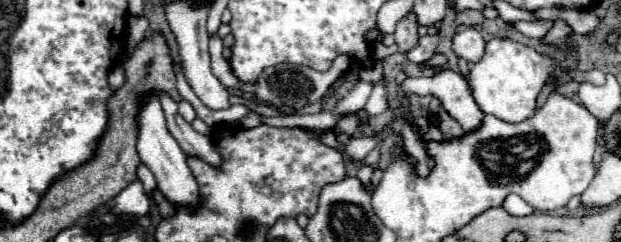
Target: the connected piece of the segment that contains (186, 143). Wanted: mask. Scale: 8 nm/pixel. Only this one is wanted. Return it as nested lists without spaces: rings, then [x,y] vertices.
[[[167,94],[161,96],[161,108],[165,112],[165,120],[167,120],[167,128],[171,132],[171,136],[177,140],[177,144],[181,146],[181,150],[187,154],[187,156],[195,156],[195,158],[201,158],[205,160],[207,164],[215,166],[215,168],[221,168],[223,164],[223,158],[221,154],[217,152],[215,144],[211,138],[195,132],[191,128],[191,124],[187,124],[181,114],[177,112],[177,102],[171,100]]]

